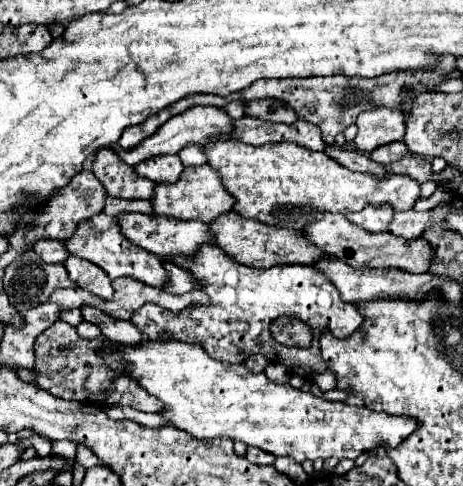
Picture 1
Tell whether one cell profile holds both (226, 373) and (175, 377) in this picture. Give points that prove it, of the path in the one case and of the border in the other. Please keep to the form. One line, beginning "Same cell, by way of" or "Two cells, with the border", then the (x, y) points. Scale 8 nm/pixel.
Same cell, by way of (179, 372)

